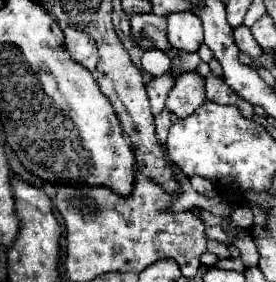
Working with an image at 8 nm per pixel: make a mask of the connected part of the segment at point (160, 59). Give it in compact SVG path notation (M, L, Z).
M146 50L142 56L142 70L150 76L162 76L170 70L170 56L162 50Z

